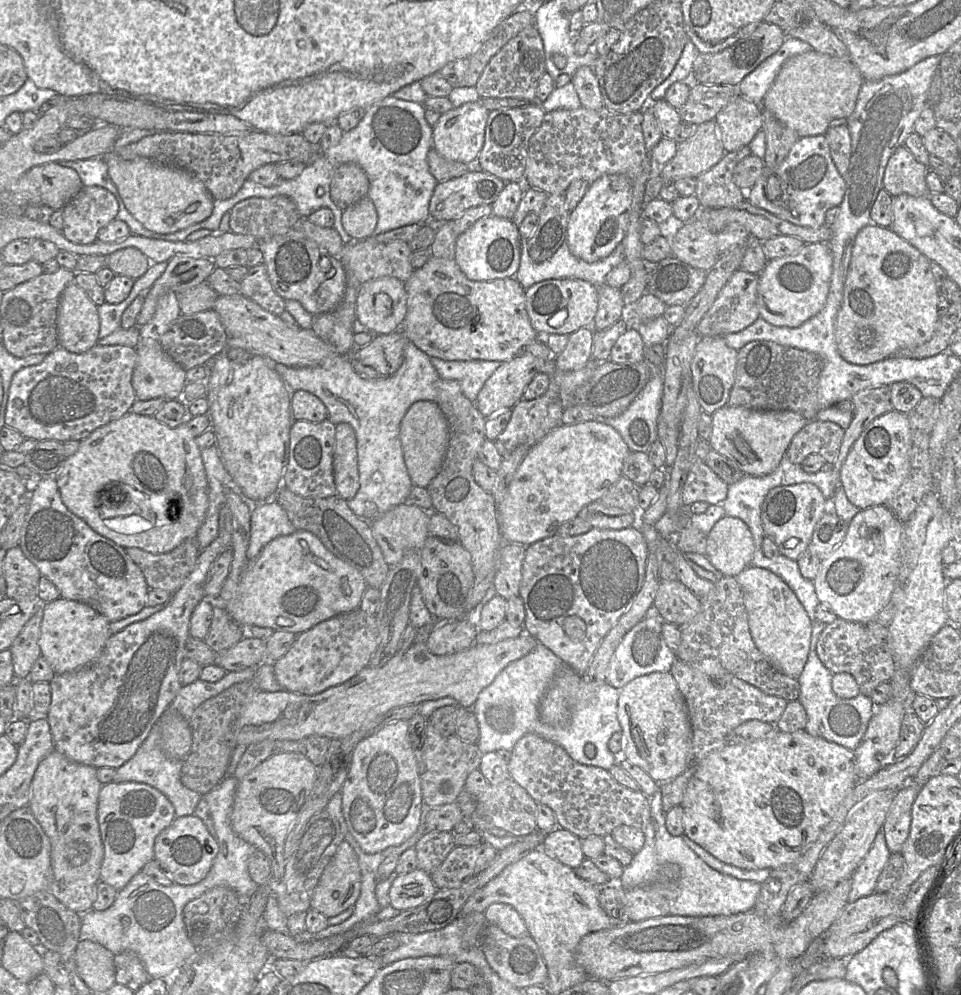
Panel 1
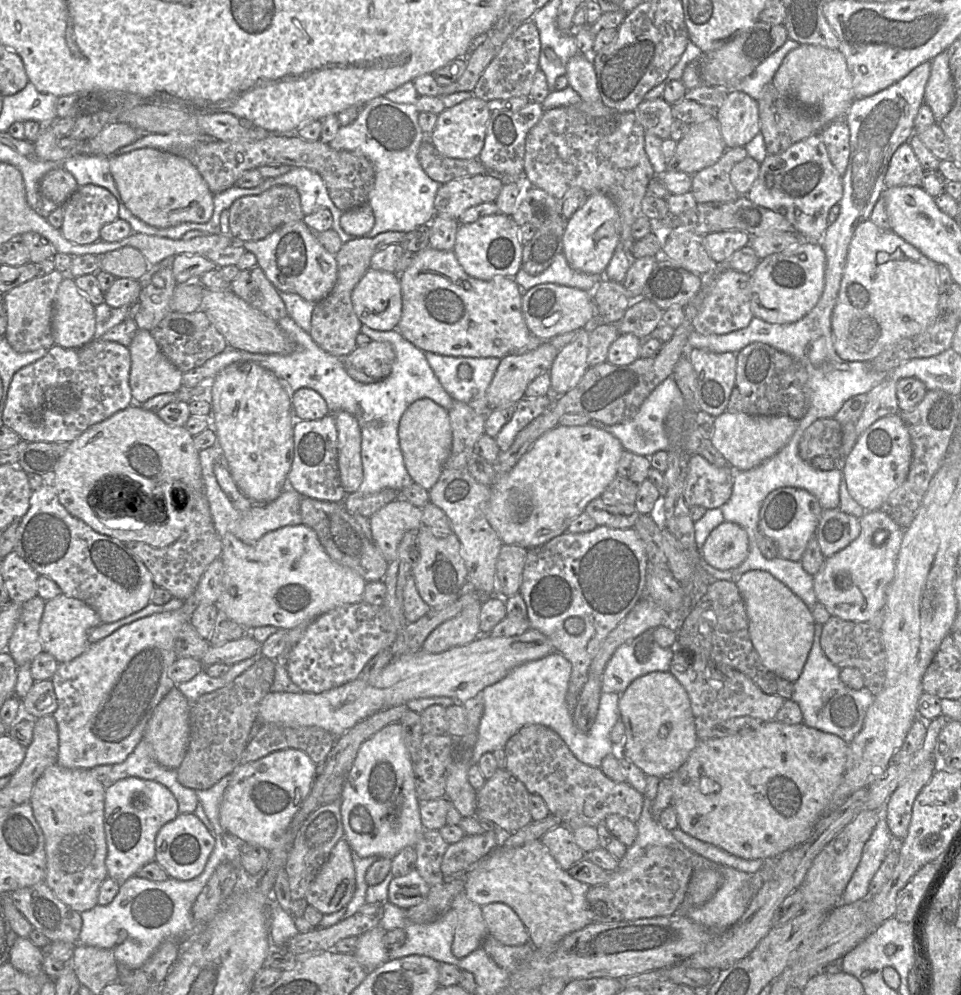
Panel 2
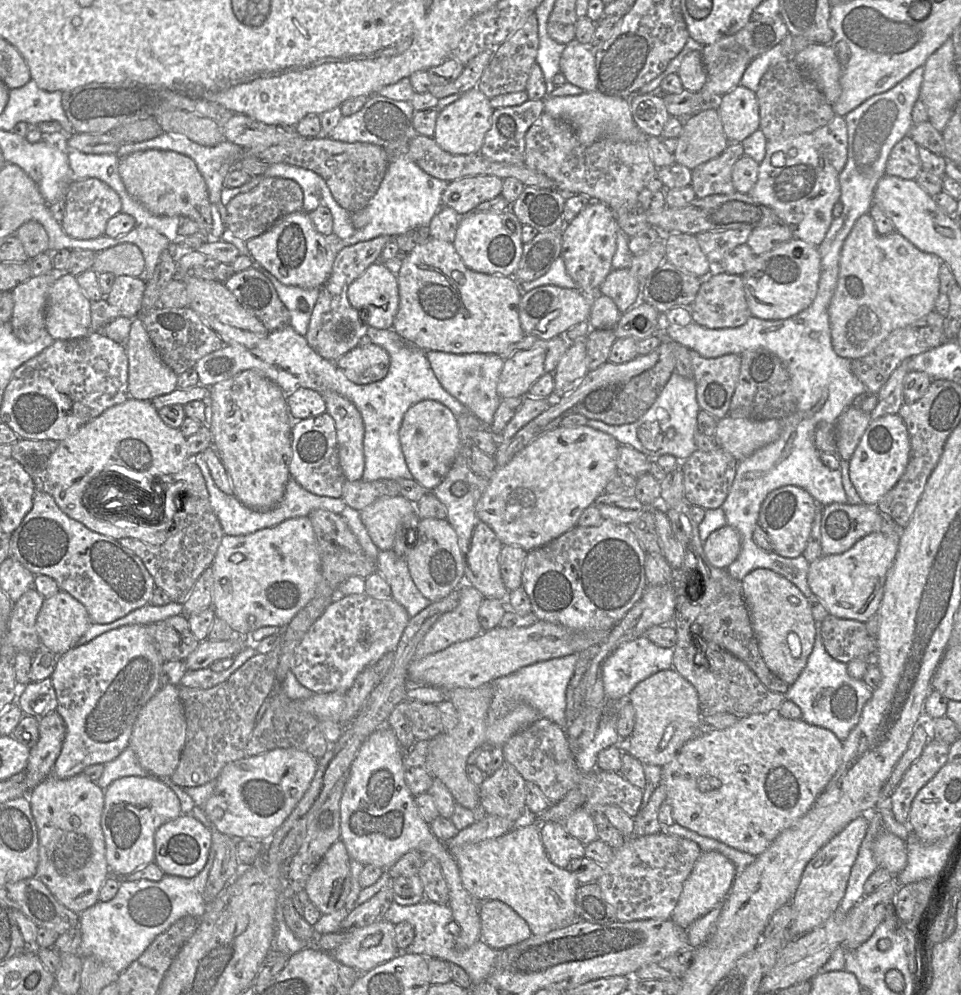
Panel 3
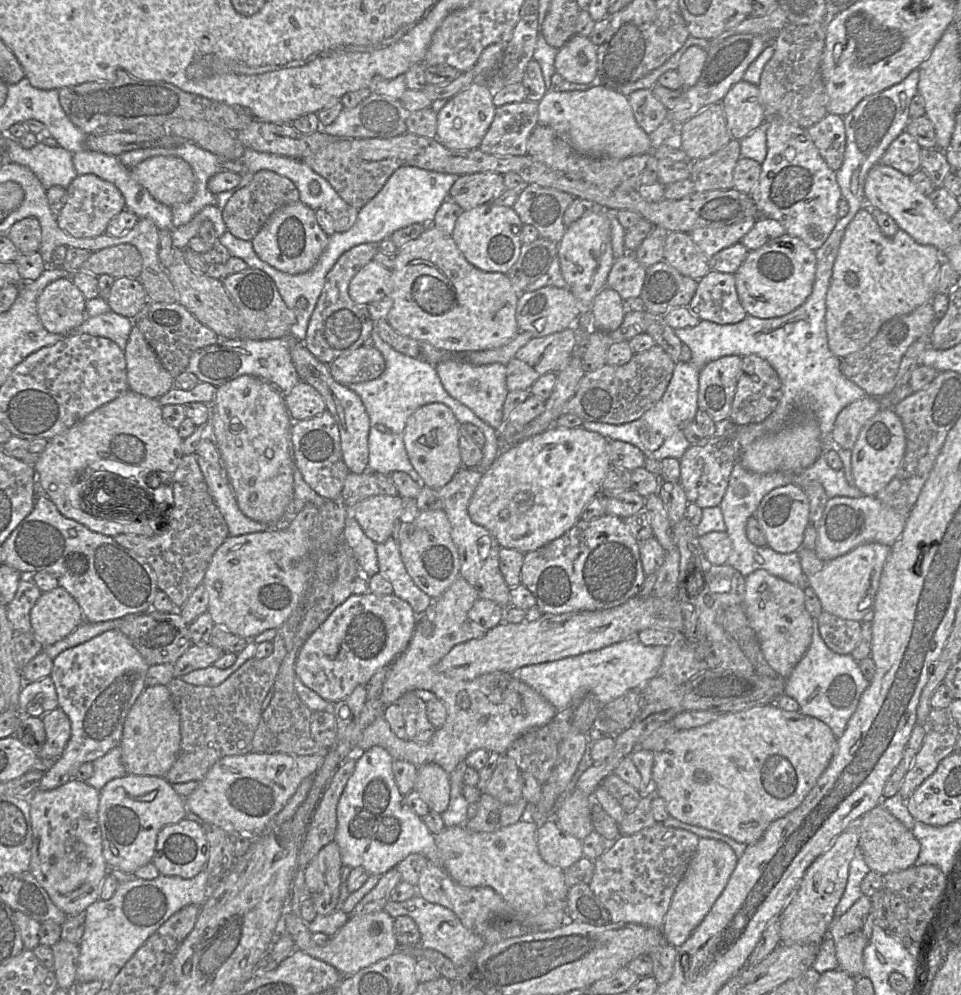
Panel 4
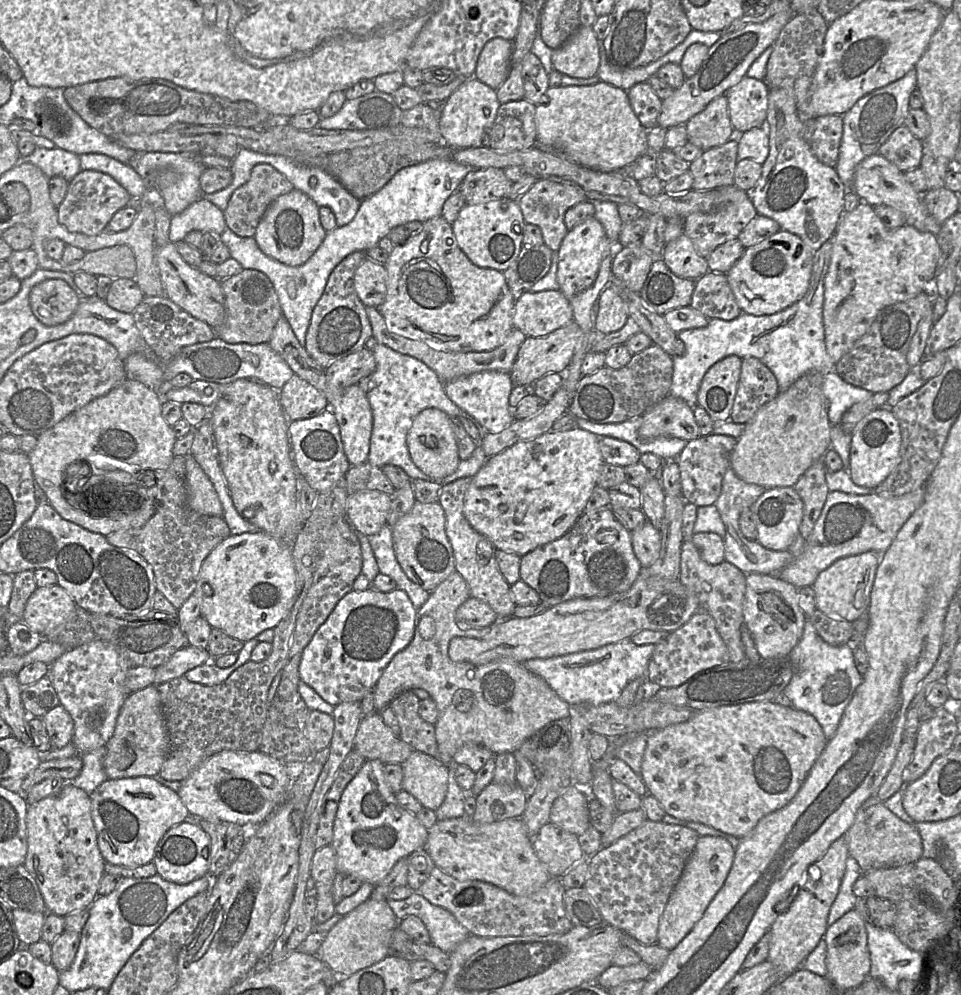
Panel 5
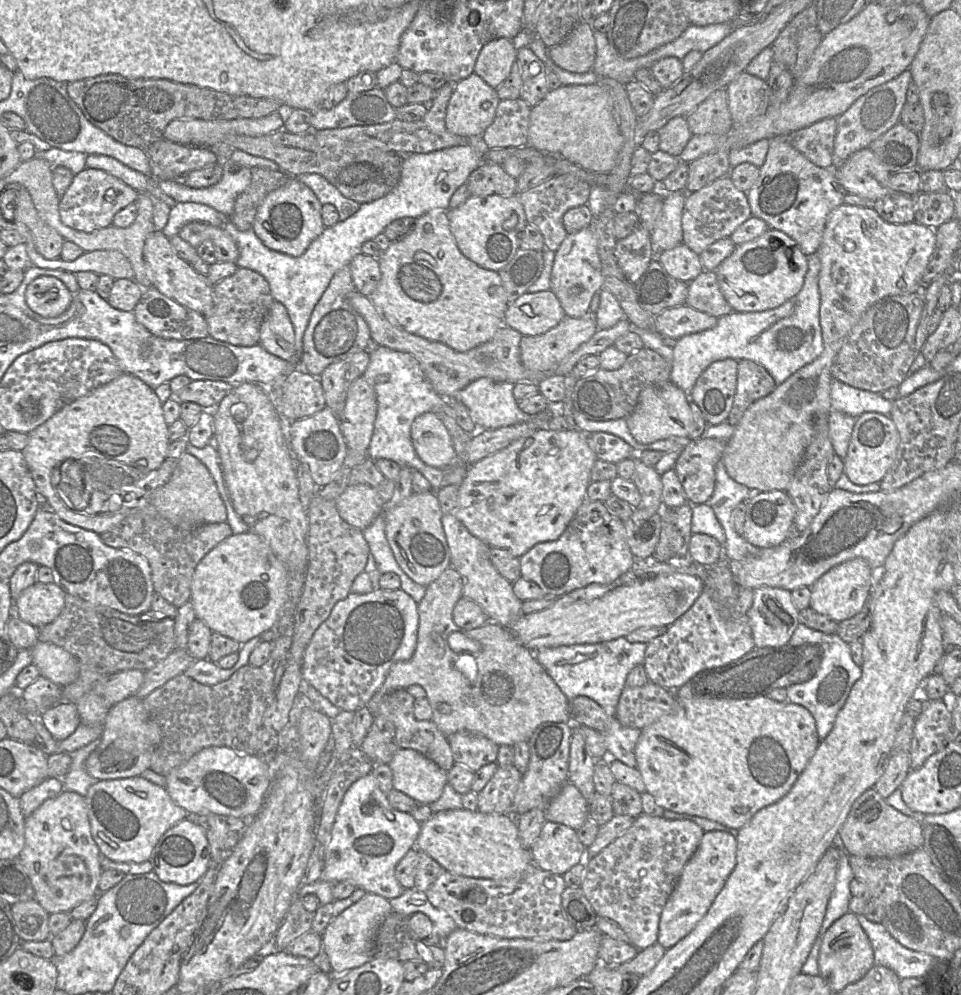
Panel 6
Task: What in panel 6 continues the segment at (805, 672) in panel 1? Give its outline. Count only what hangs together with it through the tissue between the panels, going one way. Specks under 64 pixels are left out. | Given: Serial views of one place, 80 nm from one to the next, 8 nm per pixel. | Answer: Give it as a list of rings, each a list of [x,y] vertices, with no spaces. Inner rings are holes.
[[[799,623],[788,644],[791,646],[818,644],[822,648],[823,656],[816,674],[806,682],[786,687],[788,701],[805,707],[813,716],[818,738],[822,741],[832,730],[836,716],[852,686],[861,677],[862,669],[852,660],[849,644],[837,634],[825,634]]]

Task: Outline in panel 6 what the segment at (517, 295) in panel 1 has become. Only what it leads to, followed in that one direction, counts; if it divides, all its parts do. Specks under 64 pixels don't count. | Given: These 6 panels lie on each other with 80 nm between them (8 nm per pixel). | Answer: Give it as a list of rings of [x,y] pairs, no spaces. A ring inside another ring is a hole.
[[[433,210],[415,220],[414,229],[405,237],[391,242],[388,249],[380,255],[378,262],[381,270],[381,279],[374,293],[369,297],[378,311],[394,326],[401,328],[411,334],[420,336],[434,342],[440,342],[458,352],[469,351],[487,341],[491,340],[497,330],[505,325],[505,312],[509,306],[502,280],[499,273],[478,266],[466,258],[459,250],[455,238],[450,231],[448,211]]]

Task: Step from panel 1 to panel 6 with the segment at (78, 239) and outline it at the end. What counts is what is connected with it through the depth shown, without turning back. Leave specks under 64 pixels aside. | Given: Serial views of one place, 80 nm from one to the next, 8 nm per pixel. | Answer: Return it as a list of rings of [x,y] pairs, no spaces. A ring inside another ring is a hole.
[[[85,168],[76,174],[60,198],[59,214],[66,226],[92,232],[112,225],[115,214],[137,200],[138,192],[122,180],[101,169]]]

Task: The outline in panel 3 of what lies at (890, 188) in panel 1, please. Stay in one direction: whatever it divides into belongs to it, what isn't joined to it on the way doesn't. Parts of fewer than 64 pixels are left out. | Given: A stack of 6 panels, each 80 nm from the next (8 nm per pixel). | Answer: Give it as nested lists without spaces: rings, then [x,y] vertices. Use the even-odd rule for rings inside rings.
[[[907,135],[892,148],[885,174],[914,180],[921,169],[918,145]]]

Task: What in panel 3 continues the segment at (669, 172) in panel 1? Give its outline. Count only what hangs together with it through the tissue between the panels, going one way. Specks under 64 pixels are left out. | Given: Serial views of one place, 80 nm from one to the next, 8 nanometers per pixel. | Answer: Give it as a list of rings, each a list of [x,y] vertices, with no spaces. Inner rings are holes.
[[[716,108],[686,118],[677,139],[675,163],[691,170],[719,156],[729,144]]]

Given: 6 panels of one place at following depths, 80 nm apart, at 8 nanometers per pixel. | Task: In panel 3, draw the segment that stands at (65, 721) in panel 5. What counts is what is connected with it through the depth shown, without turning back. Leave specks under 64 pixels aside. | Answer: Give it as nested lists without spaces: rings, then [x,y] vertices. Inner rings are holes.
[[[57,711],[50,712],[39,719],[39,739],[37,744],[30,749],[30,756],[24,771],[28,792],[51,776],[65,735],[64,720]]]

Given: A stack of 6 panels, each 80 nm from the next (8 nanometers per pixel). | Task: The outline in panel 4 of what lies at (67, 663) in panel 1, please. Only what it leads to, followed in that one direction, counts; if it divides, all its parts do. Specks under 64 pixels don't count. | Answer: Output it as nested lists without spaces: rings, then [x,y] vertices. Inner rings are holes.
[[[60,586],[42,592],[30,612],[32,633],[43,647],[64,639],[84,621],[78,602]]]

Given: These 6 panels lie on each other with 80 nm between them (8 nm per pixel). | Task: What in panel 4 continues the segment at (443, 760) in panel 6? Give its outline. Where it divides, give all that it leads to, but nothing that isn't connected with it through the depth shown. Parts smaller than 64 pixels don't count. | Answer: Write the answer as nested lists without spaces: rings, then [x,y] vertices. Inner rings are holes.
[[[407,692],[396,702],[402,712],[407,740],[425,744],[430,741],[436,728],[426,714],[426,703],[413,692]]]

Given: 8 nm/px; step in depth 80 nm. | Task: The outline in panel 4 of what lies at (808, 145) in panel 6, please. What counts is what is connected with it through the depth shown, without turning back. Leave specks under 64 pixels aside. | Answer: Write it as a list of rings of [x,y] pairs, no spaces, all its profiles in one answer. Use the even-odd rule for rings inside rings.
[[[828,113],[807,132],[826,164],[837,172],[843,164],[846,149],[844,117]]]

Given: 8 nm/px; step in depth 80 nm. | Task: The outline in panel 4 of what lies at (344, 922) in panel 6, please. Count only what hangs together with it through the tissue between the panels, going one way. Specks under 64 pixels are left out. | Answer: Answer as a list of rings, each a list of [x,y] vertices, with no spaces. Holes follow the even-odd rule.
[[[384,910],[361,916],[349,916],[347,923],[324,946],[315,944],[308,924],[290,911],[283,914],[283,930],[294,941],[296,948],[334,967],[342,977],[353,976],[360,970],[388,958],[399,950],[394,920]]]

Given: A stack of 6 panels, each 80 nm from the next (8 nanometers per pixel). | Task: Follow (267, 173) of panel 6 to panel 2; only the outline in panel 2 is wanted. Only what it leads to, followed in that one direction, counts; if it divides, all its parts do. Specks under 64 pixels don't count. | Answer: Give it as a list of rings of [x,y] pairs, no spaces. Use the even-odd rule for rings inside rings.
[[[287,185],[271,187],[259,195],[247,195],[235,200],[228,209],[230,235],[235,241],[257,241],[266,238],[280,227],[302,221],[304,214],[301,210],[298,191]]]

